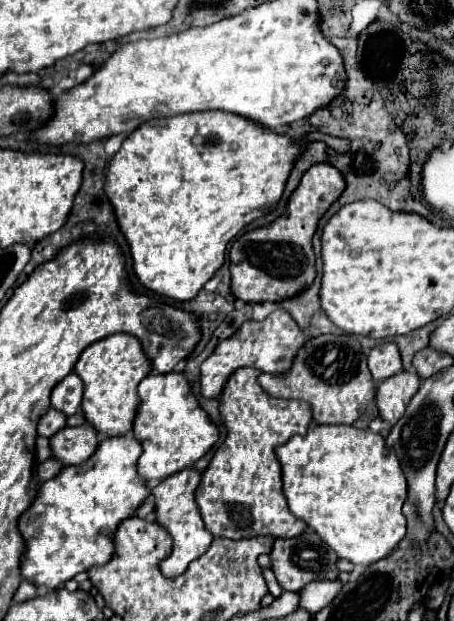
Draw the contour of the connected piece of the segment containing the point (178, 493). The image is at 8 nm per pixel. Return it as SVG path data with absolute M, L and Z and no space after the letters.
M190 467L190 469L178 471L176 475L170 475L158 487L152 489L156 523L162 525L168 531L168 535L172 537L172 551L168 557L164 557L160 561L160 573L164 577L170 577L170 579L182 575L186 571L188 563L192 563L202 553L206 553L206 549L210 547L210 543L214 539L212 533L204 529L204 523L202 523L200 513L198 513L198 505L194 501L194 491L196 491L198 483L200 483L200 473Z

